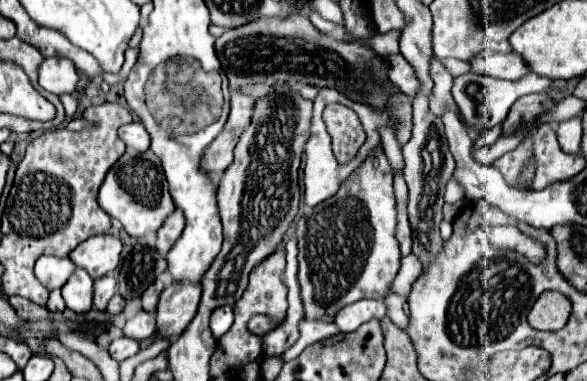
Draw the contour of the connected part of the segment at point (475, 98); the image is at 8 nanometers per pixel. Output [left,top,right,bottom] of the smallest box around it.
[452,71,552,129]

